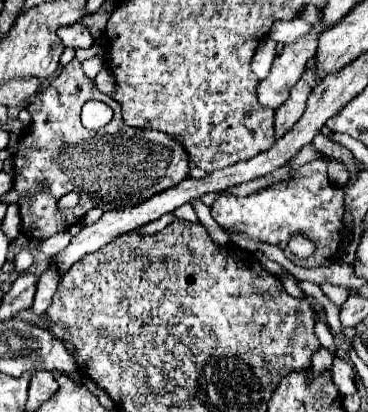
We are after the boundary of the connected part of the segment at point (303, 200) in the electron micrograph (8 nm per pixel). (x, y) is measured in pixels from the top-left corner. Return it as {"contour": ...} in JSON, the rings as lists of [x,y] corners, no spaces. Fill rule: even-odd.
{"contour":[[[313,160],[311,164],[303,164],[301,168],[291,170],[291,176],[287,180],[279,180],[277,184],[263,188],[245,198],[221,192],[219,198],[211,204],[211,216],[217,220],[219,226],[225,226],[231,232],[243,232],[255,240],[279,246],[289,260],[305,268],[323,266],[329,256],[339,252],[341,234],[345,234],[343,212],[345,212],[343,190],[329,182],[327,164],[323,160]],[[295,234],[301,234],[307,240],[315,242],[317,250],[311,258],[299,260],[287,248],[289,238]]]}

